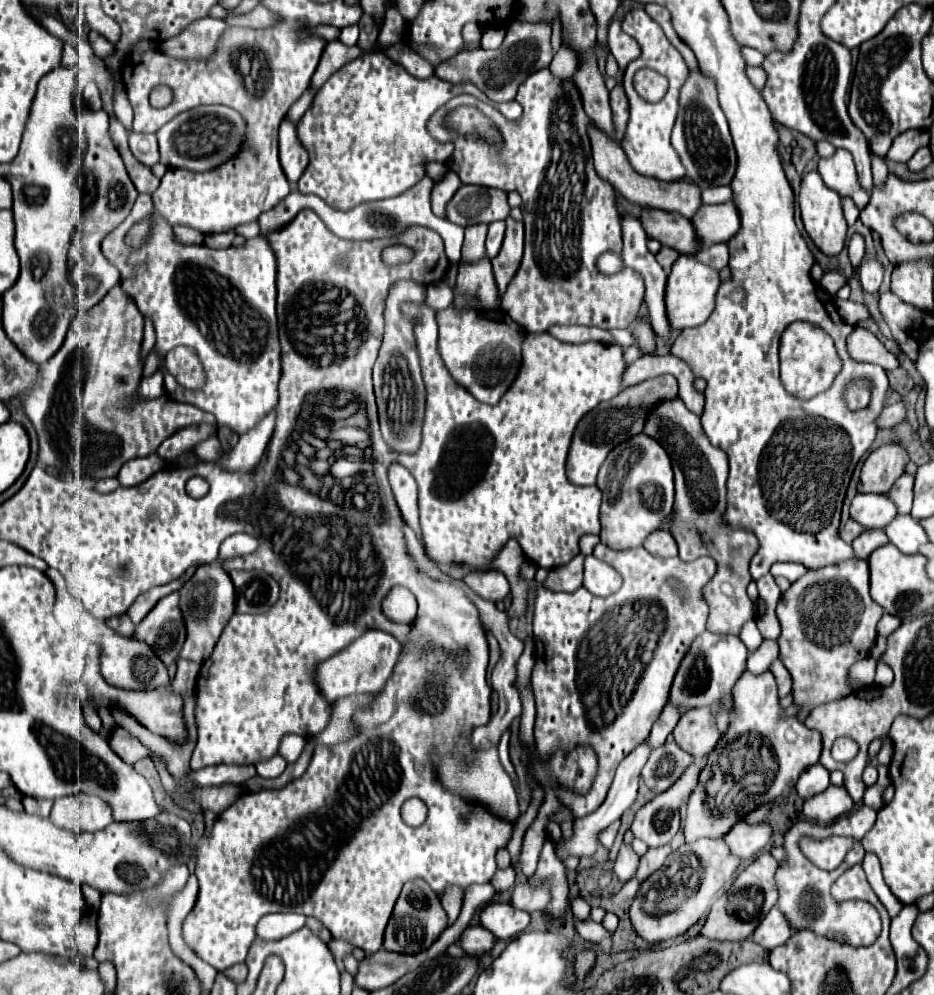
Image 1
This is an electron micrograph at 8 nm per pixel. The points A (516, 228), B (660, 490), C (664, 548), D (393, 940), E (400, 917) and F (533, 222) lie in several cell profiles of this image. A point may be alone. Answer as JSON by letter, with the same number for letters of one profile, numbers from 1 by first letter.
{"A":1,"B":2,"C":3,"D":4,"E":4,"F":5}

